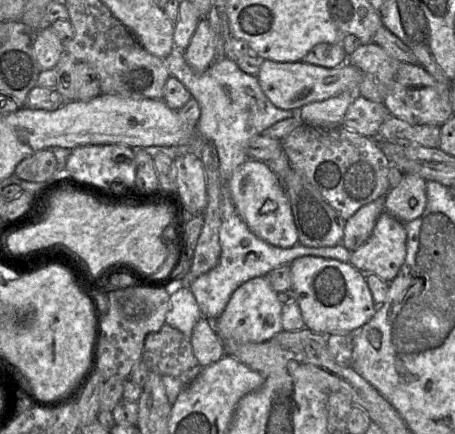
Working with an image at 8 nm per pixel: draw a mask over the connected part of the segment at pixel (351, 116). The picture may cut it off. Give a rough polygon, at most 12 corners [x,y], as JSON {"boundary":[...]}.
{"boundary":[[356,95],[342,125],[371,139],[391,117],[382,102]]}

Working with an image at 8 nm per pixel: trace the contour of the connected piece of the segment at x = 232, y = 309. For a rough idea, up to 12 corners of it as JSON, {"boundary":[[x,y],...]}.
{"boundary":[[266,276],[232,294],[213,321],[220,338],[260,343],[282,329]]}

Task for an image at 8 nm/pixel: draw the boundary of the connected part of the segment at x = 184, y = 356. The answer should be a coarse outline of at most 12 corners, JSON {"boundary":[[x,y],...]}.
{"boundary":[[166,323],[146,337],[141,360],[184,386],[203,369],[191,339]]}

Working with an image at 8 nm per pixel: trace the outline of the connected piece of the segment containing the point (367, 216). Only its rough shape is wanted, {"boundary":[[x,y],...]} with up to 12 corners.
{"boundary":[[384,198],[345,222],[341,244],[353,252],[371,236]]}

